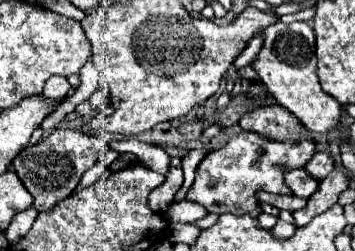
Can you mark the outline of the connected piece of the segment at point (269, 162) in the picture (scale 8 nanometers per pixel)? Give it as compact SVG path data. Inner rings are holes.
M242 132L230 136L226 146L216 148L200 162L188 198L192 202L202 204L208 212L214 214L230 212L234 216L248 214L256 218L262 212L256 194L264 190L272 194L292 196L294 192L286 186L284 174L294 168L304 168L314 156L314 152L316 152L316 142L308 140L306 136L296 136L296 138L290 136L286 142L278 142L256 132Z

